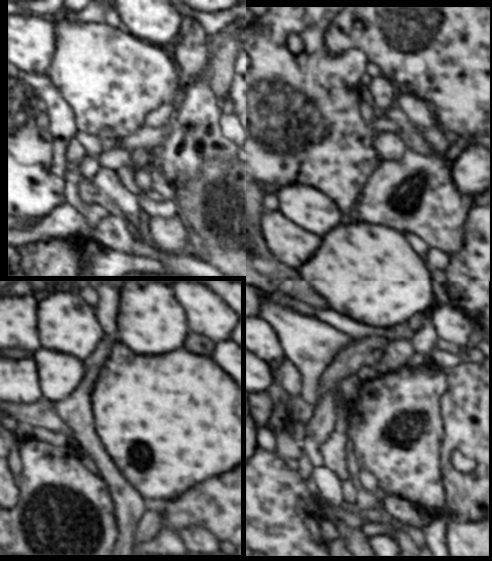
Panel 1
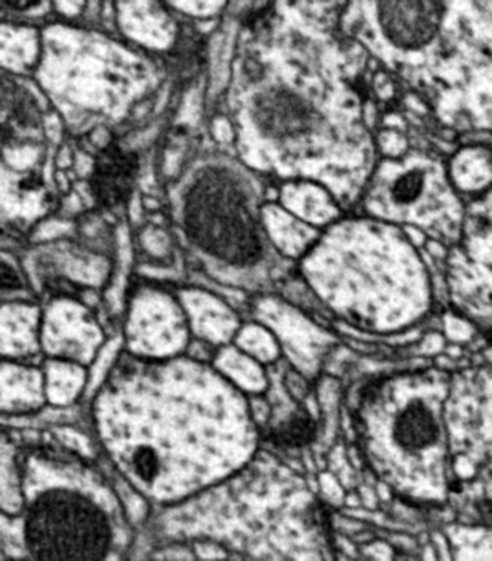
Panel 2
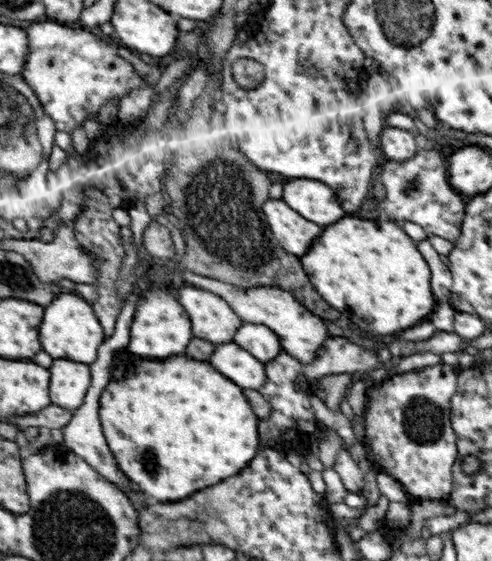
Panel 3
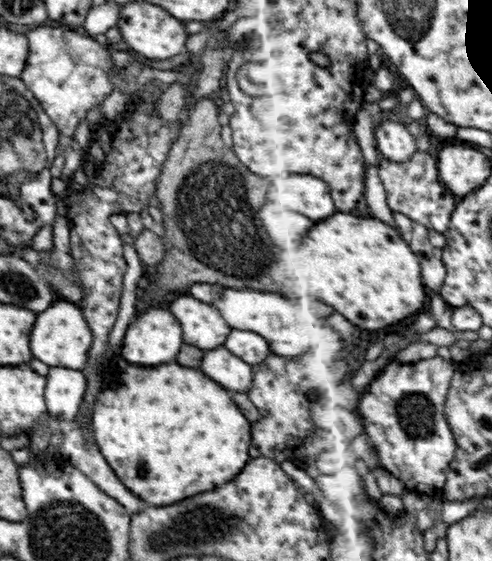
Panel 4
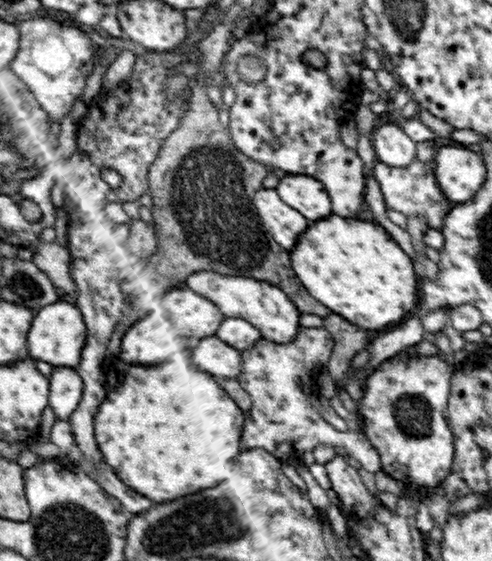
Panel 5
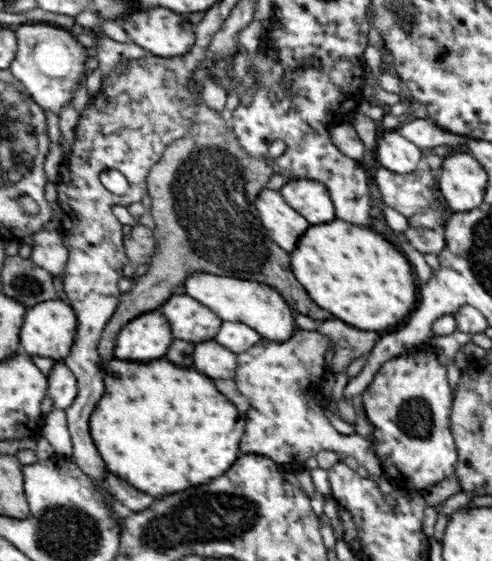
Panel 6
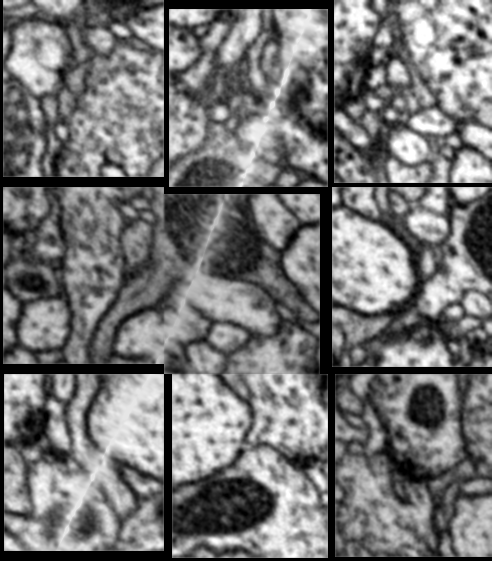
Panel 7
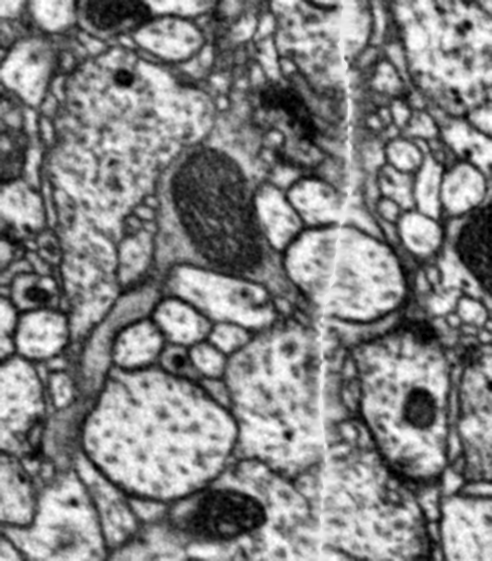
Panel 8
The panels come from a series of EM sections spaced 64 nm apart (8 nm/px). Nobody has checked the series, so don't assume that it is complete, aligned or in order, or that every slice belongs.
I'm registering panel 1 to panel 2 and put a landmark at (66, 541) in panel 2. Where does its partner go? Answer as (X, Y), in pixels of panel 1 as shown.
(60, 535)

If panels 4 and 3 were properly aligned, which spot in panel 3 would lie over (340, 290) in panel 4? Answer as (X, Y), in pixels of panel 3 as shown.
(346, 295)

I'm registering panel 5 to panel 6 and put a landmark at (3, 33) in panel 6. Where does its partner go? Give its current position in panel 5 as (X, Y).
(0, 29)

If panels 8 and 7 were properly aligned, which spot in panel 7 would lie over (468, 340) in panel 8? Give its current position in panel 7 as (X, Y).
(474, 331)

